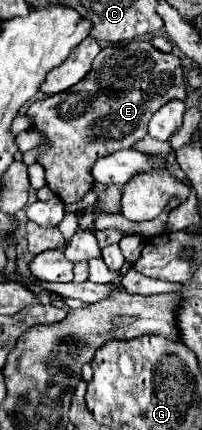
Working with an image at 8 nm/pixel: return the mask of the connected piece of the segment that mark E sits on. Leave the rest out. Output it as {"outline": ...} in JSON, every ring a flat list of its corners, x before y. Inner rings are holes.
{"outline":[[131,41,123,47,103,47,99,55,93,59,91,71,77,83,63,93,45,97,35,101,27,109,27,117,33,119,33,129,43,133,45,141,49,143,47,153,37,155,37,163,45,169,47,187,61,197,63,203,75,203,85,197,85,193,93,187,93,177,89,173,91,165,113,151,129,149,135,141,147,135,147,123,153,113,169,103,171,99,185,101,185,77,181,59,173,53,161,53,149,41]]}

